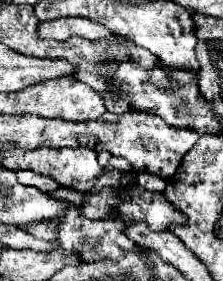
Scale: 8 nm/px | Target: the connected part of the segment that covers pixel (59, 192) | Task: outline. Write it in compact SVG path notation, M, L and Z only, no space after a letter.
M60 187L60 189L56 189L56 191L48 193L48 195L50 195L50 197L60 199L60 201L66 201L66 203L70 203L72 199L74 199L74 201L82 201L82 199L84 199L84 195L82 195L82 193L72 191L72 189L68 189L68 187Z

